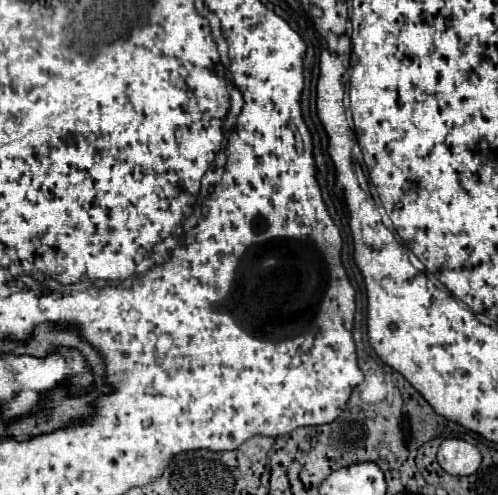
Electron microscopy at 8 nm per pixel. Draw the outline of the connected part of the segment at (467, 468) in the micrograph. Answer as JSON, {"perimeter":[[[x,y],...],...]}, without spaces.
{"perimeter":[[[447,438],[440,445],[438,463],[450,475],[456,477],[468,476],[480,467],[482,455],[468,441],[459,438]]]}

